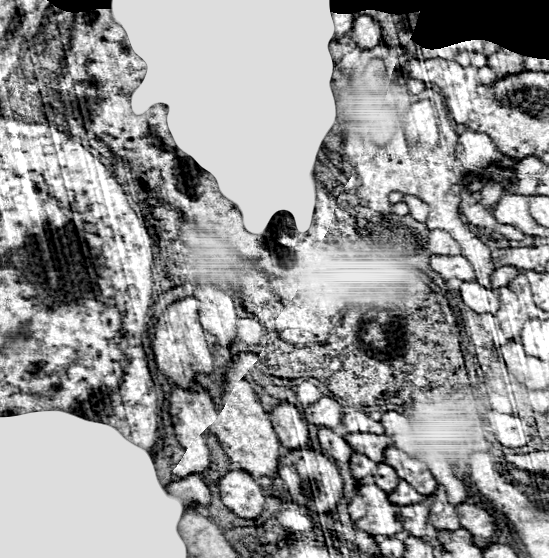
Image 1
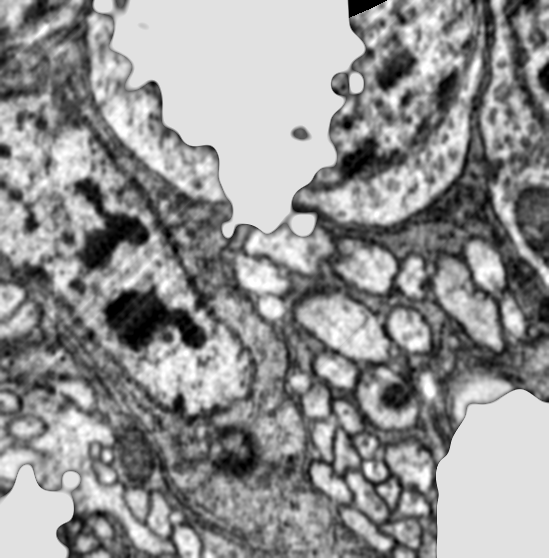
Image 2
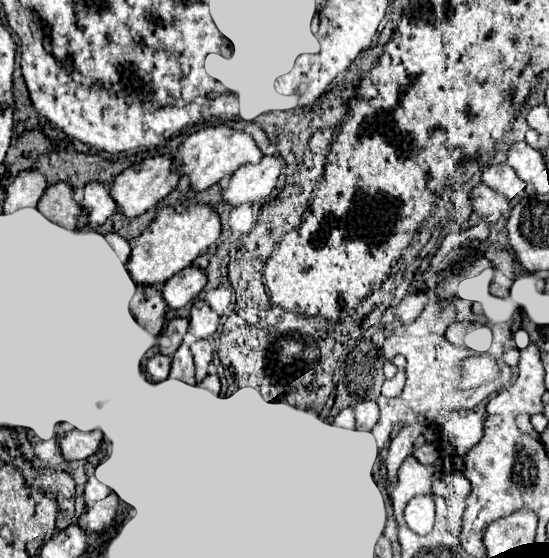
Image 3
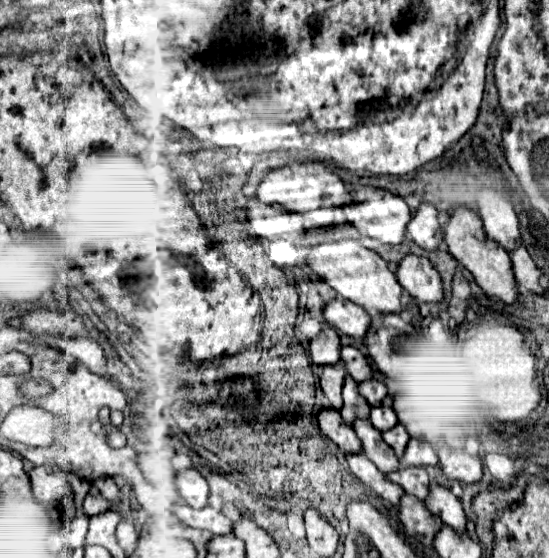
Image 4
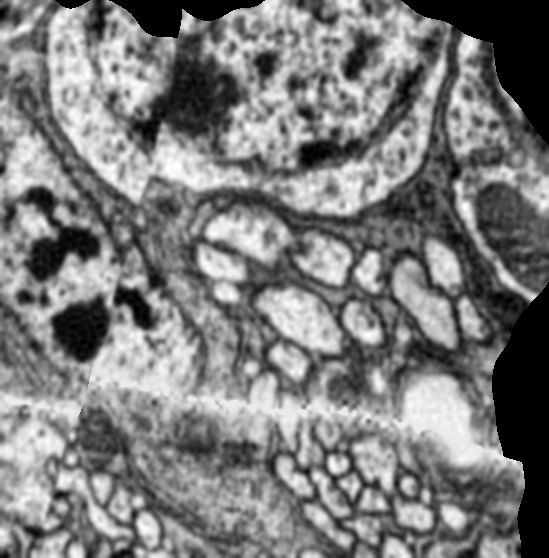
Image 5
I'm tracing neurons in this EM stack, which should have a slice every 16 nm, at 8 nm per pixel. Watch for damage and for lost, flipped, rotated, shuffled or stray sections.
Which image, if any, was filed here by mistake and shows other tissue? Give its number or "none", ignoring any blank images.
none

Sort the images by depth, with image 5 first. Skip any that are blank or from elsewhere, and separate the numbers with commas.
5, 4, 2, 1, 3

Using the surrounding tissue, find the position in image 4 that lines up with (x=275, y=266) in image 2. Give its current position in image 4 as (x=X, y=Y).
(x=287, y=211)

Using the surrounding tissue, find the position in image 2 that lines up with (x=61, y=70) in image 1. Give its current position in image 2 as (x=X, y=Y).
(x=32, y=91)

